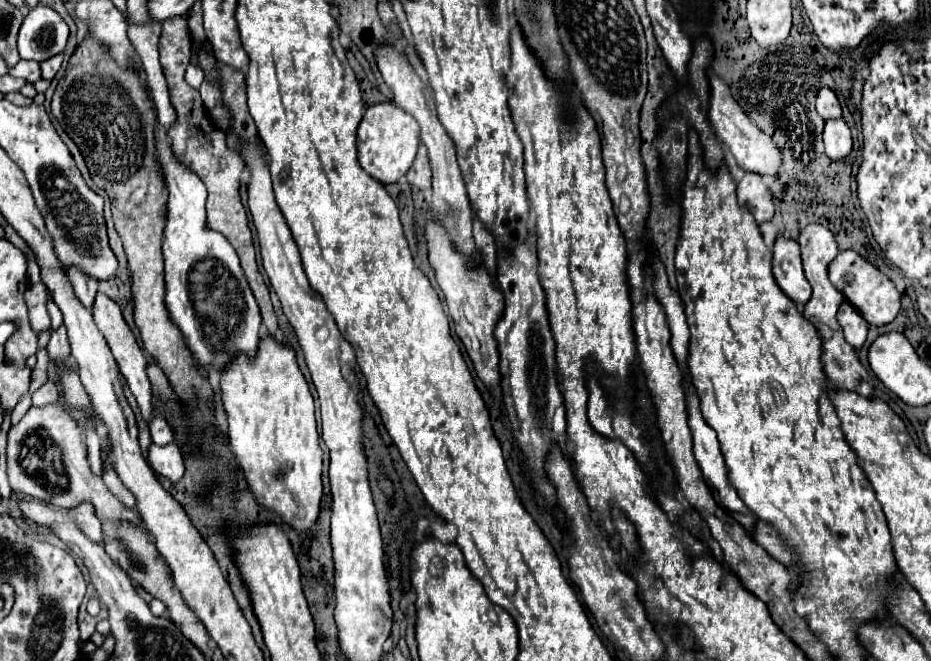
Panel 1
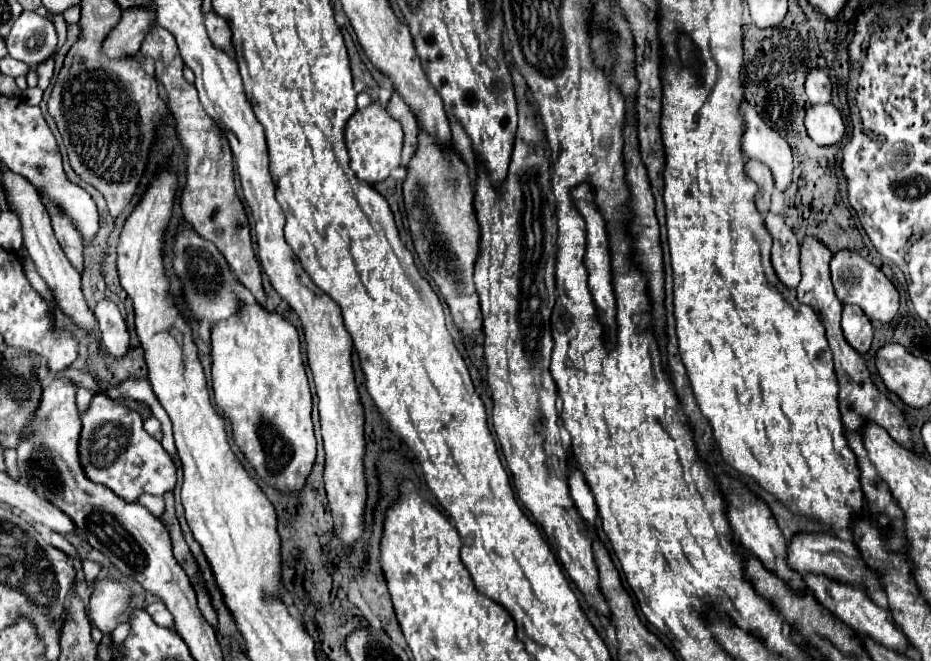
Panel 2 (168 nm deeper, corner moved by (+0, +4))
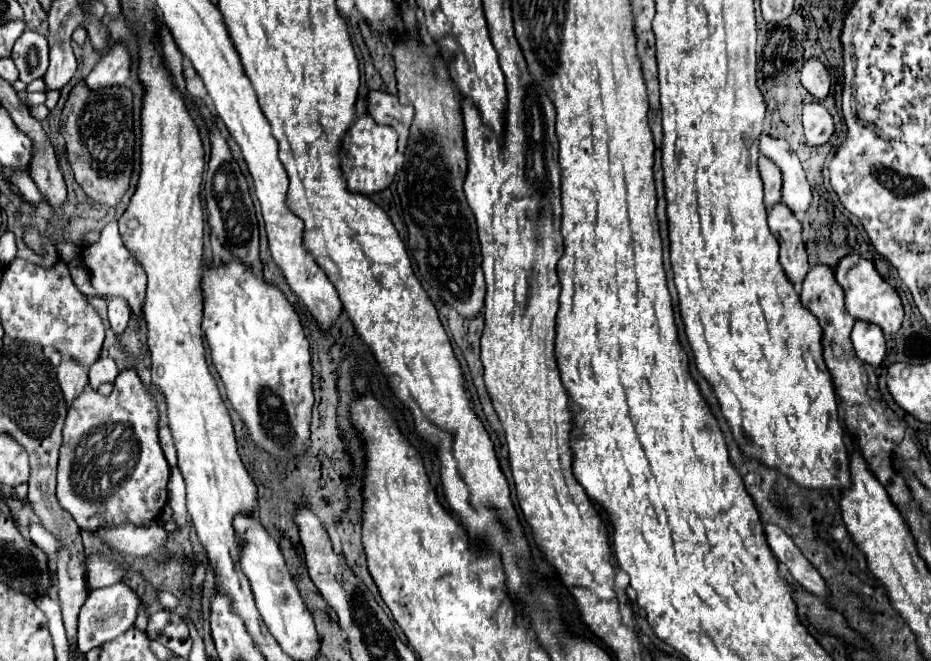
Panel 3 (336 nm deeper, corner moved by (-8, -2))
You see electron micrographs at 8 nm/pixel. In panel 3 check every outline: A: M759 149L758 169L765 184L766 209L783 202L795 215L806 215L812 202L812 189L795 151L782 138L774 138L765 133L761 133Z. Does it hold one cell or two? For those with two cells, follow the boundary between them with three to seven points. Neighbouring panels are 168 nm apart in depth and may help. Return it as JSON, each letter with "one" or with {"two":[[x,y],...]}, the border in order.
{"A":{"two":[[760,155],[768,157],[780,170],[781,201]]}}

